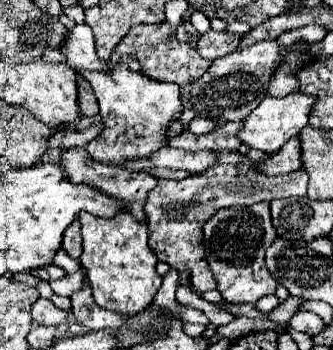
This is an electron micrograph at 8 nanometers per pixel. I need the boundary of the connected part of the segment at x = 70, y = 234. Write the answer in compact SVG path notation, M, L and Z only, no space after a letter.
M74 221L72 227L68 227L64 231L64 241L62 241L62 249L68 253L68 257L78 259L80 251L82 251L82 235L80 235L80 223Z

